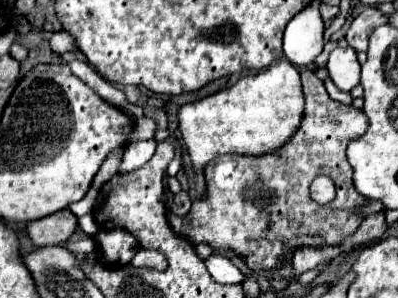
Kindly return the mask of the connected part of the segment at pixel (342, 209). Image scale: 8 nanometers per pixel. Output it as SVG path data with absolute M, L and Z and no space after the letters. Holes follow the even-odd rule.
M311 69L301 71L301 83L305 93L305 117L293 141L271 155L221 155L207 163L207 197L195 201L185 217L169 215L171 229L177 235L193 245L207 243L215 249L231 249L237 257L247 261L251 271L269 271L283 265L281 257L287 251L301 247L333 247L357 231L365 219L357 209L363 207L367 199L353 187L353 171L345 149L351 139L359 139L359 135L367 131L367 115L353 105L333 101L323 81L317 79ZM317 175L327 175L335 183L337 197L327 205L319 205L309 197L309 185Z

